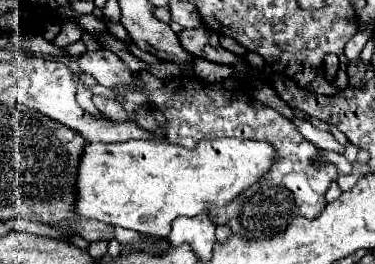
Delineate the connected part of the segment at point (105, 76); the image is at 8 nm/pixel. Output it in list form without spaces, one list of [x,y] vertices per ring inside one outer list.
[[[99,48],[93,52],[87,50],[83,52],[83,58],[79,58],[79,62],[81,62],[81,72],[95,76],[95,80],[103,86],[113,88],[117,84],[131,82],[131,70],[111,50],[105,50],[105,48]]]

